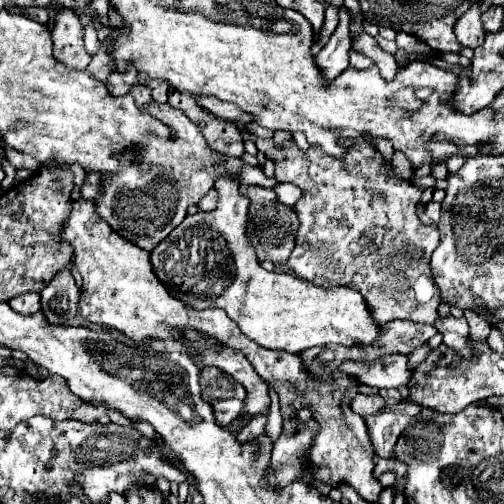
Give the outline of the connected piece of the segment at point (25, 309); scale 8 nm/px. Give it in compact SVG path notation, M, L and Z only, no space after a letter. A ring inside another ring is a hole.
M36 292L20 294L20 296L14 296L12 300L8 300L8 304L12 310L16 310L20 314L32 314L32 312L40 310L40 294L36 294Z

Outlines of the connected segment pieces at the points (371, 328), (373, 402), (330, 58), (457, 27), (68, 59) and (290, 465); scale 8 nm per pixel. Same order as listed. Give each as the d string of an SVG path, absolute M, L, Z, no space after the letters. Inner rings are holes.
M218 176L216 178L216 192L218 202L212 212L198 212L186 216L184 222L174 228L174 232L154 248L150 254L154 272L158 274L160 282L166 290L184 302L196 302L198 310L204 308L222 308L230 320L234 320L244 336L252 342L260 344L268 350L286 350L286 352L302 352L312 346L330 346L330 344L344 344L344 346L380 346L378 336L382 332L380 324L372 320L372 312L362 298L360 292L352 288L322 288L312 282L300 280L292 274L284 272L266 272L258 260L256 250L246 234L248 226L248 198L238 192L240 182L236 176Z
M356 394L356 396L352 398L352 404L350 404L350 408L352 408L356 414L360 414L362 418L366 418L366 416L370 416L370 414L382 412L385 407L385 401L378 394Z
M343 6L339 12L339 22L334 30L334 34L330 36L330 42L314 56L314 64L318 68L322 68L324 80L332 80L336 78L340 72L344 72L344 68L348 68L350 60L348 60L348 50L352 46L352 38L350 38L350 30L348 30L348 9Z
M472 4L454 24L454 34L464 48L478 48L484 42L484 30L478 4Z
M62 8L56 14L52 30L54 56L66 70L84 70L90 64L90 54L83 42L83 27L70 8Z
M300 412L300 420L290 420L282 424L282 434L280 438L274 442L272 452L270 452L270 464L266 468L266 476L264 480L260 480L260 486L274 486L274 488L282 488L290 482L294 482L302 472L304 472L304 460L306 460L306 448L312 444L312 436L316 434L316 422L312 420L312 416L308 416L308 412Z

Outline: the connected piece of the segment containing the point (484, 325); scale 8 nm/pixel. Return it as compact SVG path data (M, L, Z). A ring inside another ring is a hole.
M464 310L464 318L468 320L470 338L472 340L486 340L488 338L490 326L488 326L488 322L476 310Z

